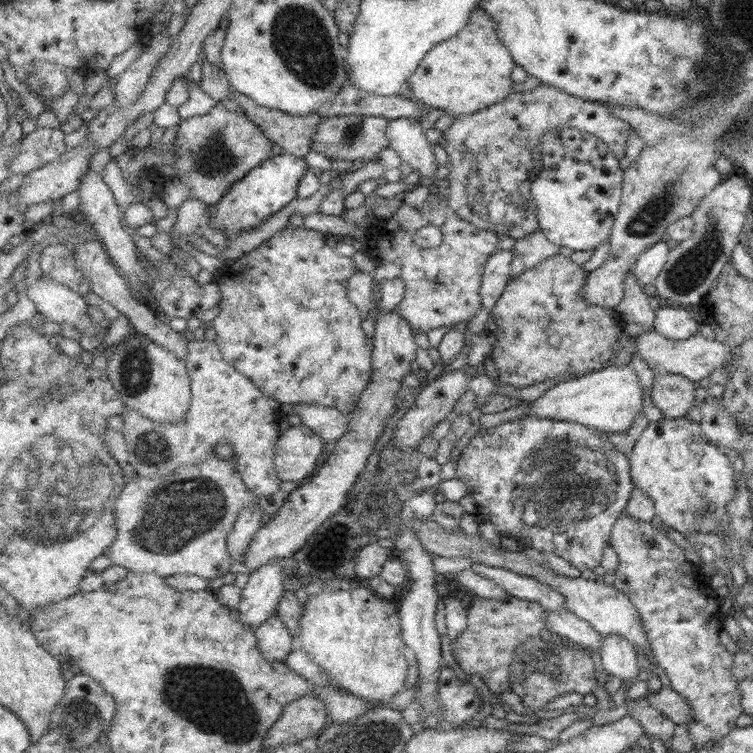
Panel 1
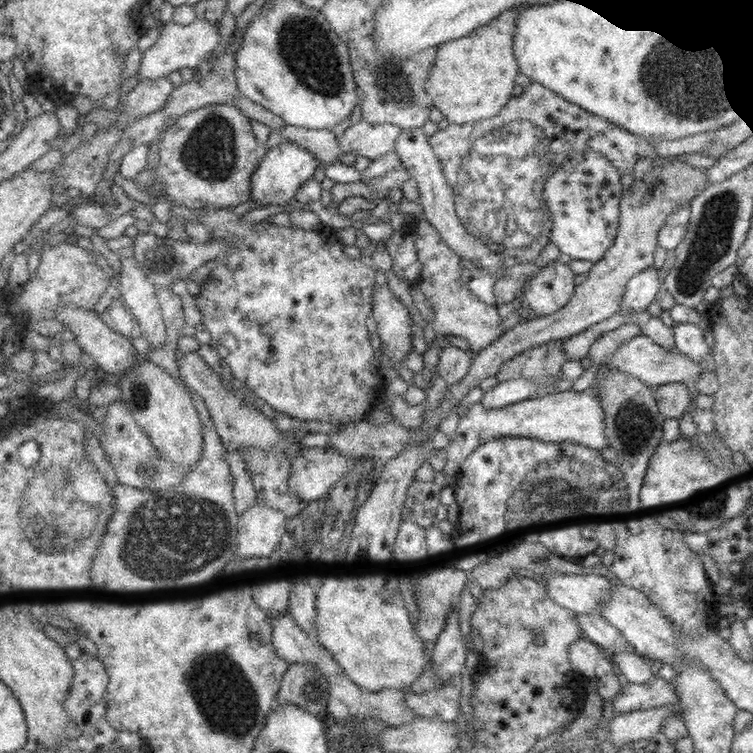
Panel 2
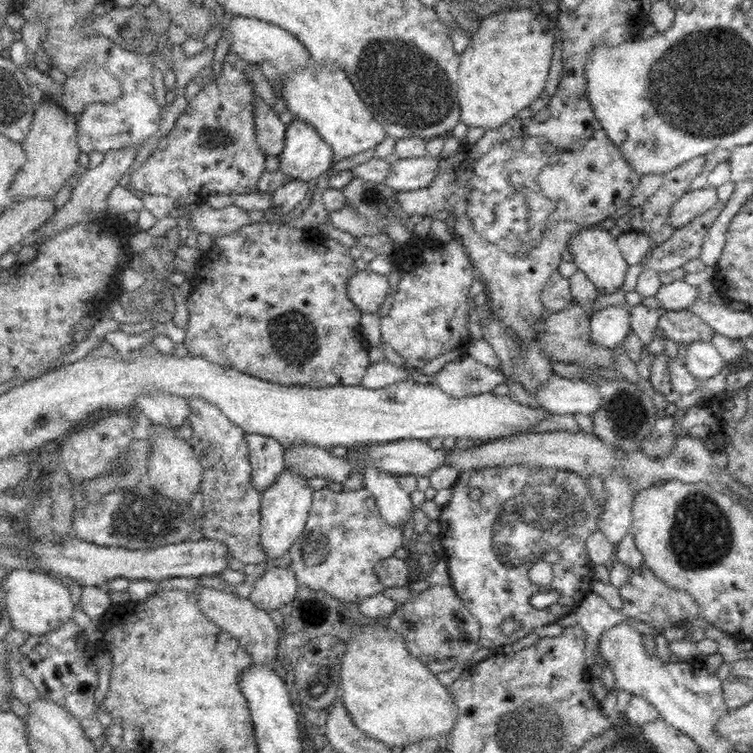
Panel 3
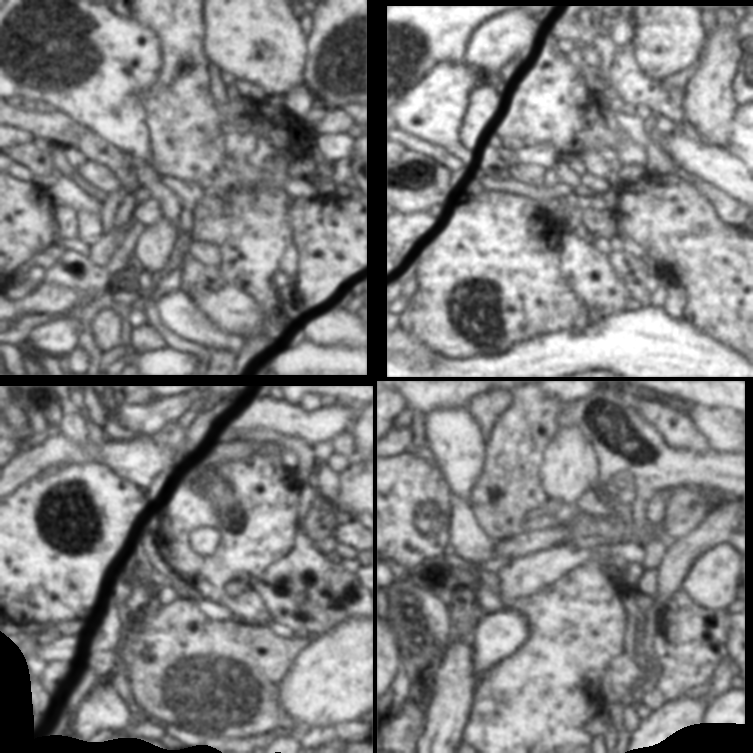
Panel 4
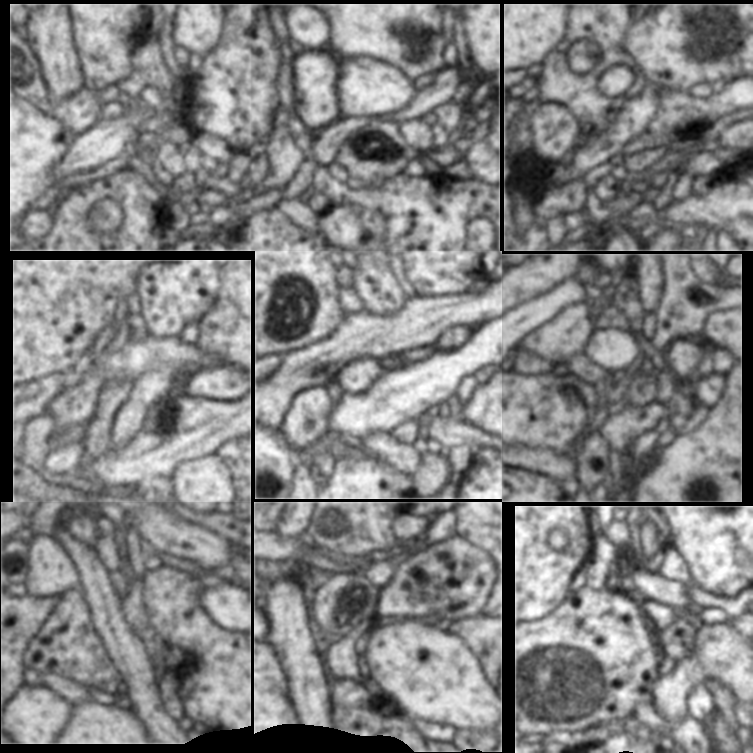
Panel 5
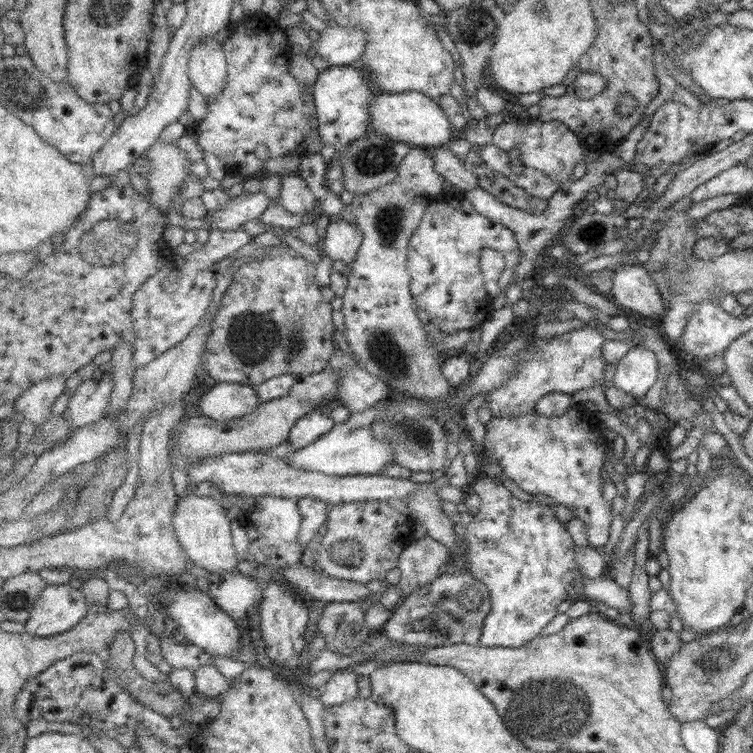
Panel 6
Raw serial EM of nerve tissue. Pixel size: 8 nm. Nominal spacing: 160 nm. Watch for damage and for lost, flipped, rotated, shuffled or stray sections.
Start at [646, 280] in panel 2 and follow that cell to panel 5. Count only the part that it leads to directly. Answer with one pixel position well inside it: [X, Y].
[406, 393]

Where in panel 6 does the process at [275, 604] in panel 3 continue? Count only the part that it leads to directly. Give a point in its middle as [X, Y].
[315, 513]

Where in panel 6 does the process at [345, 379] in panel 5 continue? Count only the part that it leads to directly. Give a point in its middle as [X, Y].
[360, 391]

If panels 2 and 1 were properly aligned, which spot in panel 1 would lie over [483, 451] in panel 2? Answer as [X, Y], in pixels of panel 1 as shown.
[480, 437]

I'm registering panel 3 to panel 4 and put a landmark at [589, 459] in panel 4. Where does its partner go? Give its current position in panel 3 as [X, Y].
[163, 490]

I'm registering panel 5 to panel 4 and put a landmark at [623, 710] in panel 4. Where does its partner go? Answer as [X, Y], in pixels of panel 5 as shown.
[139, 695]

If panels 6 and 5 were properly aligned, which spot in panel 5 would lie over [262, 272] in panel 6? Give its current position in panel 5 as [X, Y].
[254, 246]

